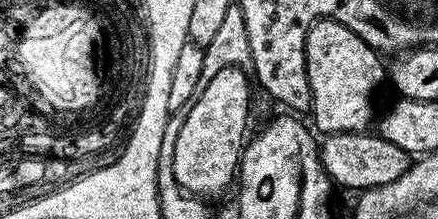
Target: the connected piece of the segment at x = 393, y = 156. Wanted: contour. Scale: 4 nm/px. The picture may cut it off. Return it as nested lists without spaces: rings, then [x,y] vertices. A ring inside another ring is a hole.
[[[368,131],[335,132],[320,141],[321,165],[334,185],[342,184],[345,188],[356,190],[382,188],[384,184],[395,182],[395,178],[408,170],[410,153],[399,150],[395,142],[387,142],[380,134],[369,135]]]

